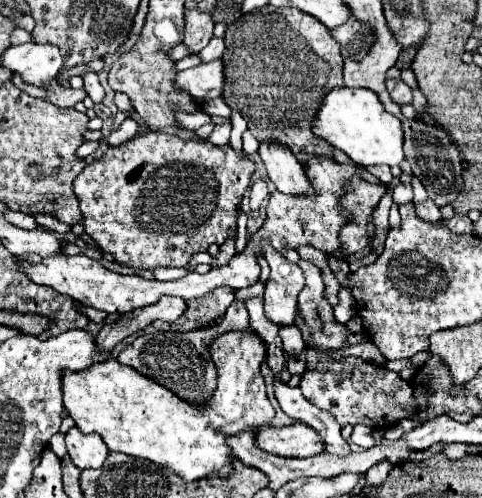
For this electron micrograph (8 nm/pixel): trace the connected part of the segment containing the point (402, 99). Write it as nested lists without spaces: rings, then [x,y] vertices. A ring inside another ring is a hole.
[[[388,79],[386,87],[388,87],[388,93],[390,93],[392,101],[396,101],[398,105],[412,103],[412,89],[402,79]]]

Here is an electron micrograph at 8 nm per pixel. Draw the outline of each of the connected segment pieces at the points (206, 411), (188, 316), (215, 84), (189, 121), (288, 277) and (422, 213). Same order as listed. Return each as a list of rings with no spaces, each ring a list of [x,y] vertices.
[[[234,329],[216,337],[212,341],[210,353],[218,369],[218,387],[210,403],[204,407],[196,407],[178,399],[174,393],[164,389],[156,381],[140,375],[136,369],[128,365],[118,363],[116,359],[106,359],[104,363],[96,363],[84,371],[62,373],[64,409],[68,411],[68,415],[74,419],[76,427],[82,433],[98,433],[110,451],[154,461],[162,467],[172,469],[184,481],[198,481],[210,473],[226,477],[228,471],[232,469],[232,457],[226,439],[246,427],[252,427],[256,431],[256,427],[270,425],[268,421],[274,417],[274,409],[266,397],[264,379],[260,375],[260,363],[266,357],[266,343],[252,329],[242,329],[242,331]]]
[[[218,287],[204,297],[186,301],[186,309],[175,322],[154,321],[152,327],[162,331],[188,332],[216,321],[226,307],[234,301],[234,289]]]
[[[222,61],[200,63],[198,67],[180,71],[174,79],[174,87],[190,93],[190,97],[194,97],[198,103],[220,97],[224,87]]]
[[[174,111],[174,119],[176,119],[176,125],[178,127],[184,127],[184,129],[198,129],[206,123],[210,123],[210,115],[204,113],[204,111],[194,111],[194,113],[188,113],[188,111]]]
[[[266,245],[266,261],[270,265],[270,277],[264,289],[266,317],[276,325],[294,325],[298,293],[304,289],[304,273],[270,245]]]
[[[424,201],[424,203],[414,203],[414,209],[416,209],[416,213],[418,213],[418,217],[420,219],[424,219],[424,221],[430,221],[430,223],[434,223],[434,221],[440,221],[442,219],[442,215],[440,215],[440,209],[434,205],[434,201]]]

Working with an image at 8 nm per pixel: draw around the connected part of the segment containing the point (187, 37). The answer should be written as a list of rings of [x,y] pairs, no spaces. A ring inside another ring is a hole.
[[[186,9],[186,25],[184,25],[182,43],[188,47],[192,55],[198,55],[212,39],[212,29],[214,29],[214,21],[210,13]]]

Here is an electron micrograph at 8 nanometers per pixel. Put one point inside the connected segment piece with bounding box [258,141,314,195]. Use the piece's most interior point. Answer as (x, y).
(282, 166)

